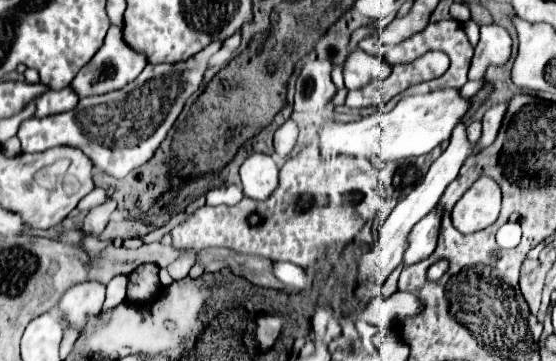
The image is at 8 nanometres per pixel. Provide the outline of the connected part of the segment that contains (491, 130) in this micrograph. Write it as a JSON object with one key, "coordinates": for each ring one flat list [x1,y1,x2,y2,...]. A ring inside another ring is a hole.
{"coordinates":[[498,104,498,106,492,106,490,110,486,110,486,114,482,118,482,136,474,146,474,154,480,154,494,142,504,112,506,112,506,104]]}

